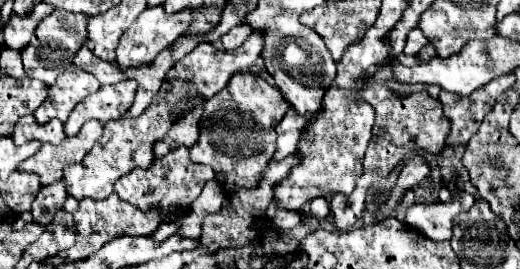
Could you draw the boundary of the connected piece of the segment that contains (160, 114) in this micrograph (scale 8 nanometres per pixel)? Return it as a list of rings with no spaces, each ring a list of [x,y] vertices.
[[[167,100],[157,105],[151,104],[139,118],[121,118],[103,124],[103,134],[95,142],[93,150],[79,164],[67,166],[63,172],[65,190],[77,200],[93,198],[105,200],[113,192],[117,178],[129,174],[133,168],[149,168],[153,162],[153,145],[161,140],[172,127],[174,116],[171,114]]]

